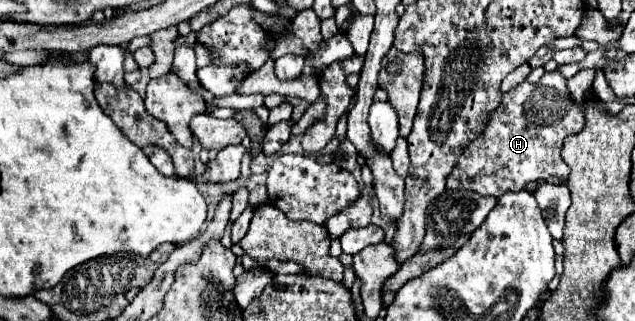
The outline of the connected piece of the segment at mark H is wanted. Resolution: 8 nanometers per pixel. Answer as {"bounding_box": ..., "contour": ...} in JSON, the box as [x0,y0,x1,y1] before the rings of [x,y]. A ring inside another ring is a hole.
{"bounding_box":[446,71,586,197],"contour":[[[560,71],[544,73],[544,77],[538,83],[522,81],[508,93],[504,93],[500,107],[494,111],[490,121],[486,123],[484,133],[474,139],[474,143],[468,145],[468,149],[460,155],[454,171],[446,179],[448,189],[472,189],[482,195],[494,195],[500,197],[506,191],[522,191],[530,181],[544,181],[548,177],[560,177],[562,183],[566,183],[570,169],[562,161],[562,141],[568,135],[576,135],[582,131],[586,119],[584,119],[584,107],[576,105],[572,101],[572,95],[566,87],[566,79]]]}

